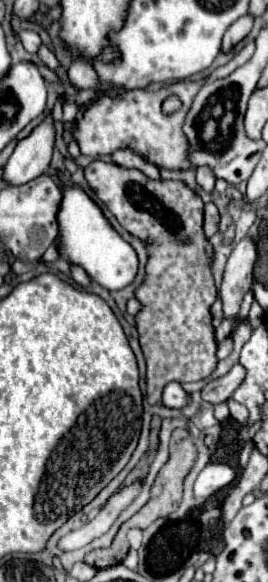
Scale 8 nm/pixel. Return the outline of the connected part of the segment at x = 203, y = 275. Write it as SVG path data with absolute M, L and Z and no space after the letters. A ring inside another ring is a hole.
M101 159L85 167L85 179L117 221L133 237L145 243L149 253L143 285L135 289L135 299L141 303L141 311L135 315L135 327L147 361L147 401L157 405L161 401L161 391L169 381L201 381L217 367L217 341L209 313L217 299L217 289L211 275L213 247L203 233L203 201L183 181L153 181L141 171L117 167L115 163L105 163Z

